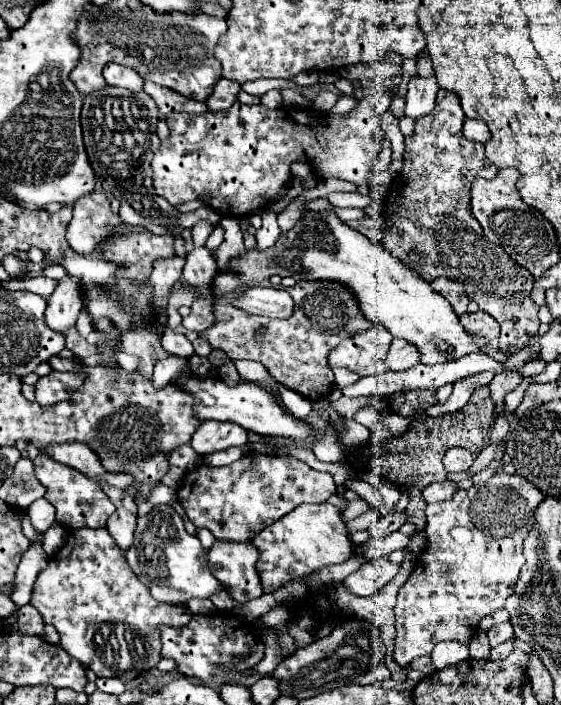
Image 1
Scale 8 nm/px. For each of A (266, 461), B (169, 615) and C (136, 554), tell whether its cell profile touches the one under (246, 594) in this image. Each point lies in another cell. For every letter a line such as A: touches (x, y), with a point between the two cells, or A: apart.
A: touches (232, 540)
B: apart
C: touches (213, 573)

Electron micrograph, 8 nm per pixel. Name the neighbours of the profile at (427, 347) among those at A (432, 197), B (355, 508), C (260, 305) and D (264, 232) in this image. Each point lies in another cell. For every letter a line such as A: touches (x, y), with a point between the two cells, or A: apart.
A: touches (393, 255)
B: apart
C: touches (250, 287)
D: touches (269, 246)

